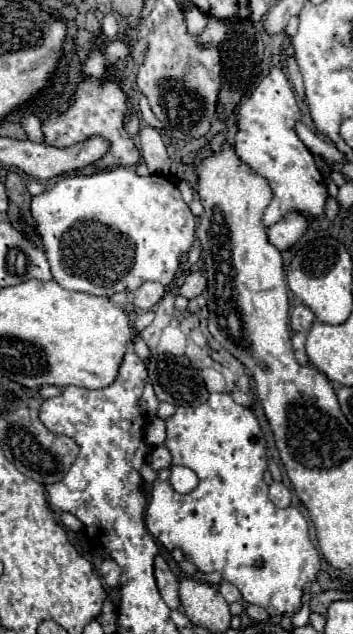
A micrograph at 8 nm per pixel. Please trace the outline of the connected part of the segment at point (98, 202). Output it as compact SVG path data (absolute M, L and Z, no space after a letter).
M122 166L94 174L62 176L46 192L32 196L30 210L54 280L66 290L94 296L112 296L122 290L138 290L150 280L168 286L180 270L180 260L190 250L196 230L196 218L184 204L176 184L157 174L142 178L134 172L134 168Z

